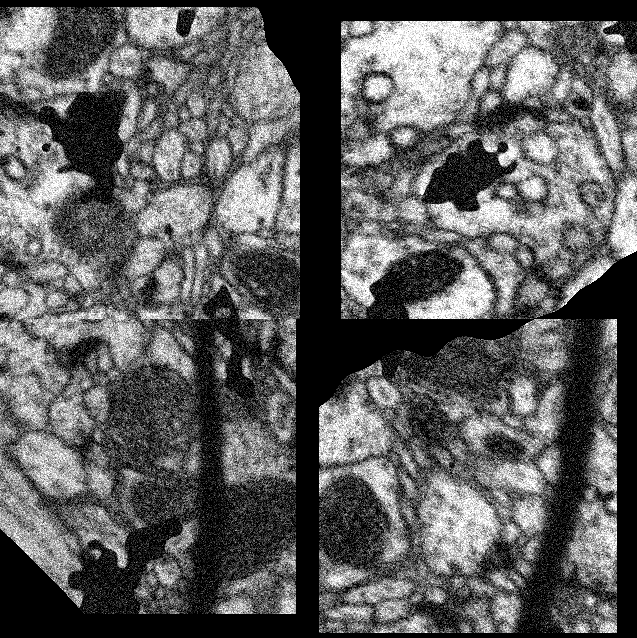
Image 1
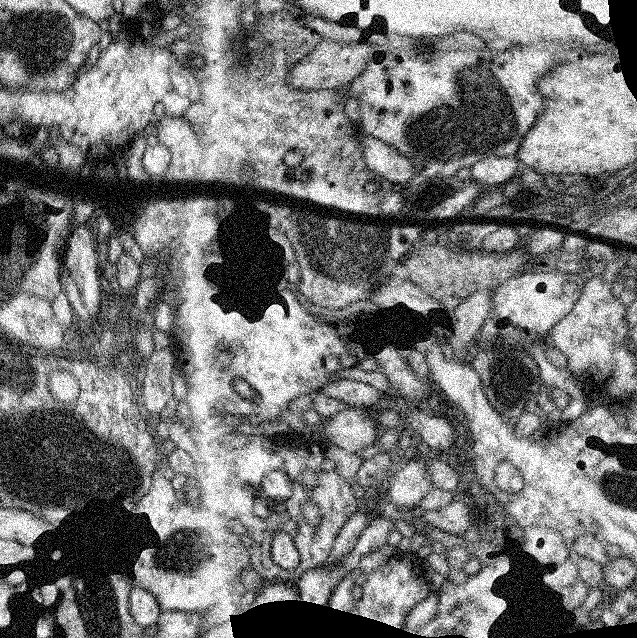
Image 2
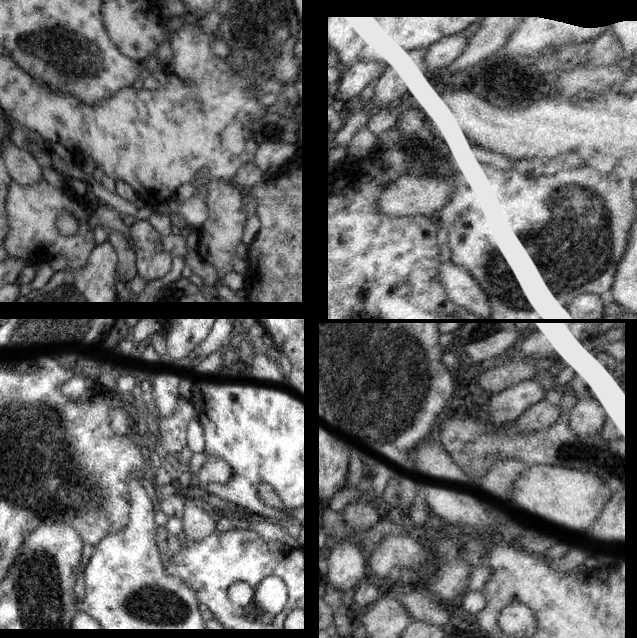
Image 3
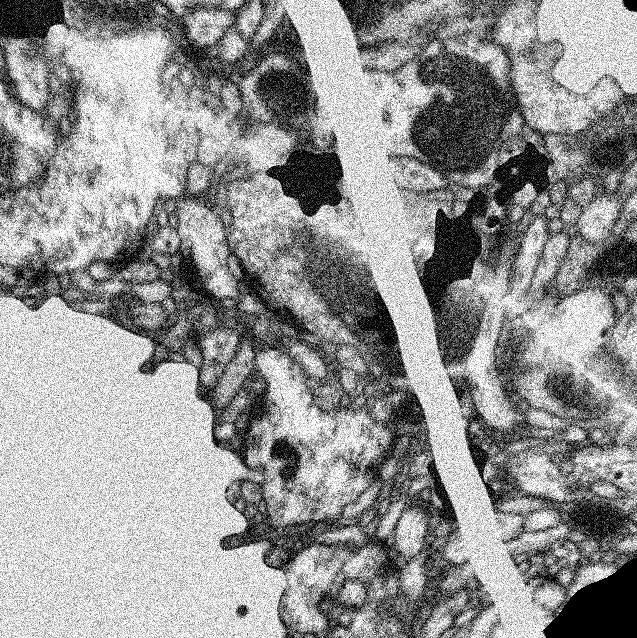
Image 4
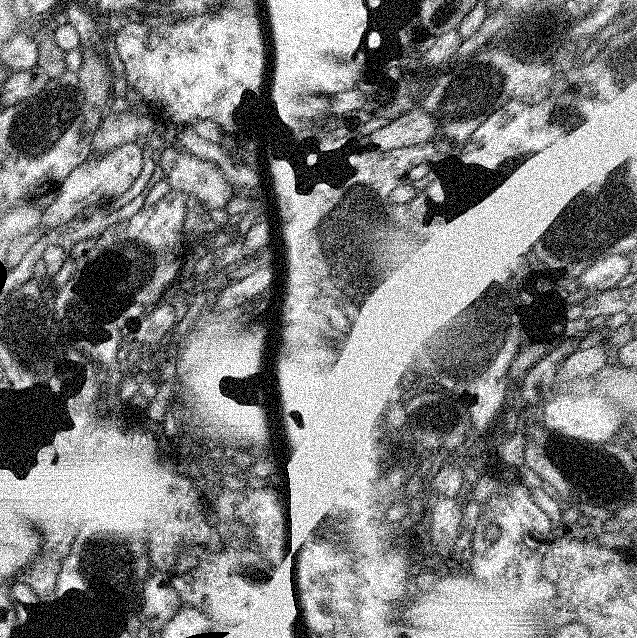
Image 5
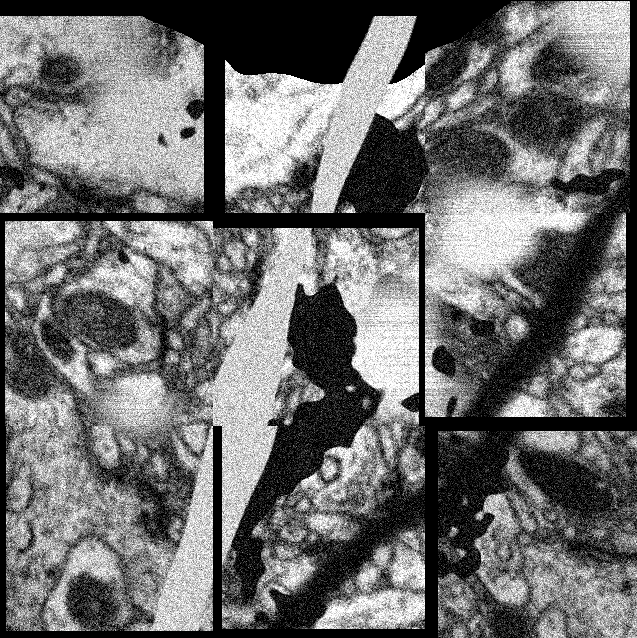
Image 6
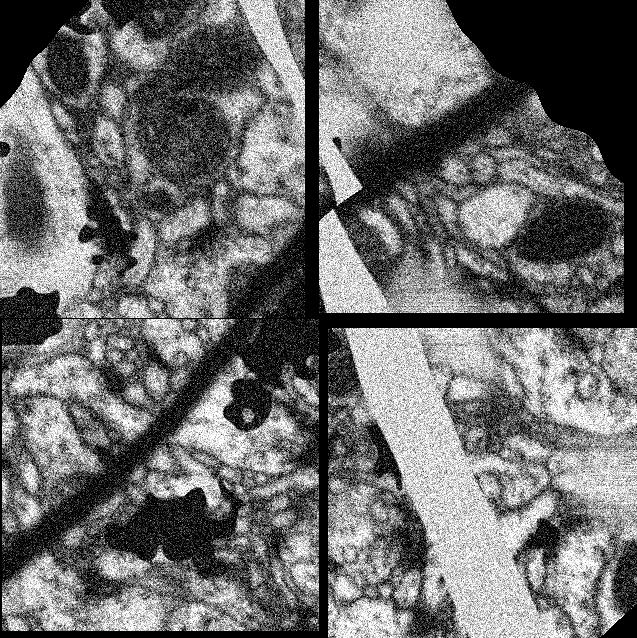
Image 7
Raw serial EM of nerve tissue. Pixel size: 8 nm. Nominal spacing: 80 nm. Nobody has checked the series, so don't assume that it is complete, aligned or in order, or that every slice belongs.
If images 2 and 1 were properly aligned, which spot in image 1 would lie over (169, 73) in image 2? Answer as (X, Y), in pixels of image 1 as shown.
(493, 468)

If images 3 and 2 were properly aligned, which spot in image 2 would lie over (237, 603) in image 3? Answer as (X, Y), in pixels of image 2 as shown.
(246, 500)

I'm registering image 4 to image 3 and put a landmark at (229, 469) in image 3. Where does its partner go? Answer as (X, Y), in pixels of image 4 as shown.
(290, 499)

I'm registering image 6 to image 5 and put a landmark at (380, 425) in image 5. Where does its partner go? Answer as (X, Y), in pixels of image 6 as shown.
(395, 451)

